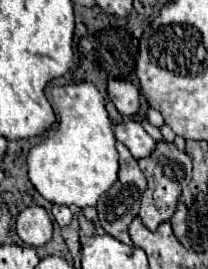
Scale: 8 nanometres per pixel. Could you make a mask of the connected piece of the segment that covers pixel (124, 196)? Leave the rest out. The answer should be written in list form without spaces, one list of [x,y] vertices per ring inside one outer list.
[[[116,143],[116,149],[120,153],[120,173],[118,173],[118,181],[114,183],[112,189],[108,189],[100,199],[98,199],[98,219],[100,219],[100,225],[104,227],[104,231],[112,237],[116,237],[118,241],[126,243],[126,245],[132,245],[132,239],[128,235],[128,225],[130,221],[138,215],[138,209],[140,209],[140,201],[142,201],[142,193],[146,191],[146,177],[144,173],[140,171],[138,167],[138,161],[132,157],[132,153],[126,149],[126,145],[122,143]]]

